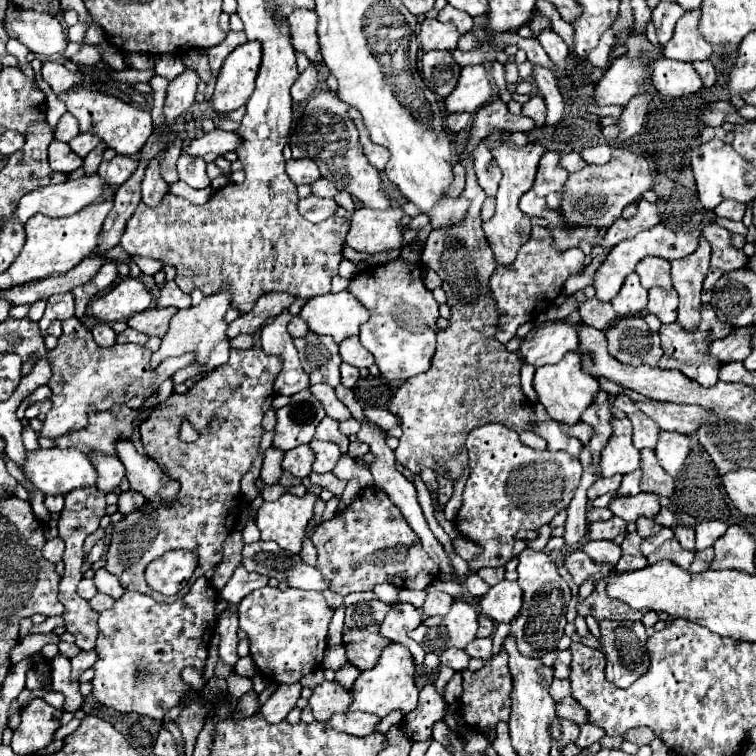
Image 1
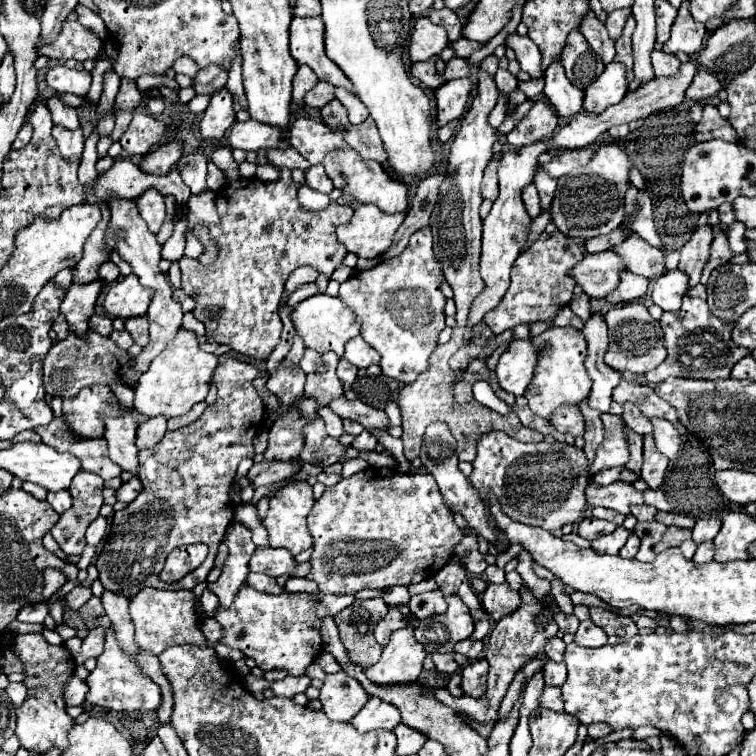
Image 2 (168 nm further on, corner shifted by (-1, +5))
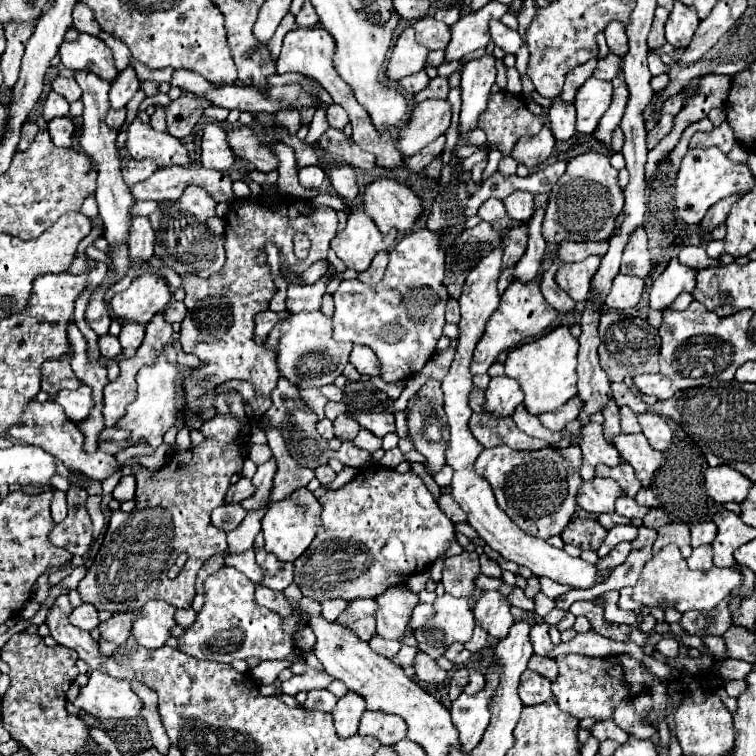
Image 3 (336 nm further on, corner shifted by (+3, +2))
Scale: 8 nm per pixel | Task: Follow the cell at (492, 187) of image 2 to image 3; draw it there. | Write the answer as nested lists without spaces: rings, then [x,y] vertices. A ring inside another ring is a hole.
[[[489,198],[487,202],[483,202],[483,206],[479,208],[477,216],[481,220],[487,220],[487,222],[495,222],[495,220],[501,220],[505,216],[505,206],[501,200],[497,198]]]

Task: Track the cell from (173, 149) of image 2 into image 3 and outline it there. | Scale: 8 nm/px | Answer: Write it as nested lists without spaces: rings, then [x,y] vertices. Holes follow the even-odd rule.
[[[129,160],[123,168],[123,180],[131,188],[135,182],[141,182],[149,178],[157,168],[149,160]]]

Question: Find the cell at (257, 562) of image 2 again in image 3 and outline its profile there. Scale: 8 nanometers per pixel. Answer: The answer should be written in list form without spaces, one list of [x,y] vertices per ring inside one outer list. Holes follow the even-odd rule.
[[[253,548],[245,550],[243,554],[225,554],[225,566],[233,566],[233,568],[241,570],[255,584],[259,584],[261,574],[263,574],[263,570],[255,562],[255,550]]]

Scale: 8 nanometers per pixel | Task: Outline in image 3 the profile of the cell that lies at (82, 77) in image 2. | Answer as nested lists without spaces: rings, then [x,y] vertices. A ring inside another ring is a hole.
[[[57,76],[53,82],[53,90],[57,94],[61,94],[67,102],[75,102],[81,98],[81,88],[77,86],[77,82],[73,78],[61,78]]]

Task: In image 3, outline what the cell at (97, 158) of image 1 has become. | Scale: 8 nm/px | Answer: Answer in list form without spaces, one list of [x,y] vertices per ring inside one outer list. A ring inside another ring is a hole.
[[[127,66],[117,82],[111,84],[111,92],[109,92],[109,100],[111,100],[111,106],[113,108],[125,108],[127,102],[133,98],[133,94],[139,90],[139,80],[137,80],[137,74],[135,74],[135,68],[133,66]]]

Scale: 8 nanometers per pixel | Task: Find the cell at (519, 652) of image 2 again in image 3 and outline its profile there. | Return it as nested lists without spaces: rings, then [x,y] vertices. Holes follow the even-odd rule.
[[[493,668],[487,674],[487,684],[479,694],[475,696],[461,694],[451,704],[453,724],[459,730],[459,744],[461,744],[461,750],[465,750],[467,754],[481,742],[481,736],[489,726],[489,720],[491,720],[489,700],[497,686],[497,678],[499,678],[499,668]]]

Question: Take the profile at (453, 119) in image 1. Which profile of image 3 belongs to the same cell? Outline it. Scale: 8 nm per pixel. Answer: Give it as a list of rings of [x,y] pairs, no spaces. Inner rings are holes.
[[[439,136],[435,142],[427,144],[419,154],[411,156],[405,160],[405,166],[413,172],[413,174],[419,174],[419,170],[423,170],[435,156],[439,156],[443,152],[443,146],[445,146],[445,136]]]

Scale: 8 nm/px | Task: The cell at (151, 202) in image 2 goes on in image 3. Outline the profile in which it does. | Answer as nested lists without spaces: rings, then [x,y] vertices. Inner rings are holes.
[[[137,216],[131,222],[131,232],[129,232],[129,256],[133,262],[147,262],[153,256],[153,242],[155,242],[155,232],[151,228],[149,218]]]

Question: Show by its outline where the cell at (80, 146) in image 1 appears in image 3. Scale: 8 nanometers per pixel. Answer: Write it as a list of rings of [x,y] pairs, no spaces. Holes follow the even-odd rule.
[[[111,108],[111,110],[107,112],[107,118],[105,118],[105,122],[107,122],[111,128],[115,128],[115,130],[119,130],[125,120],[127,120],[127,110],[125,110],[125,108],[121,108],[121,110],[113,110],[113,108]]]

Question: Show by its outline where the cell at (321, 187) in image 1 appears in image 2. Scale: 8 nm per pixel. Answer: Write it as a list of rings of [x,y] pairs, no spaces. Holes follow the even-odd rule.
[[[313,165],[309,171],[305,171],[305,179],[307,179],[307,185],[319,193],[329,195],[333,191],[333,181],[329,179],[329,175],[321,165]]]

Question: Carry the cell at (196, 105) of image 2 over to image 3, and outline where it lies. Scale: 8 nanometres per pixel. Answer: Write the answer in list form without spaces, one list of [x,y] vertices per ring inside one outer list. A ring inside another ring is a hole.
[[[209,106],[209,108],[205,110],[205,118],[209,118],[211,122],[225,122],[227,116],[229,116],[229,110],[225,110],[225,108]]]

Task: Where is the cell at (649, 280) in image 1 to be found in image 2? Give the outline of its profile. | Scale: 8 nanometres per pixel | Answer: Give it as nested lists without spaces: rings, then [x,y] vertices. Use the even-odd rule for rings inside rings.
[[[633,233],[623,243],[613,246],[612,250],[617,251],[625,259],[627,271],[631,271],[635,275],[655,279],[655,277],[661,277],[663,273],[667,273],[663,253],[659,249],[651,247],[647,241],[643,241],[637,233]]]

